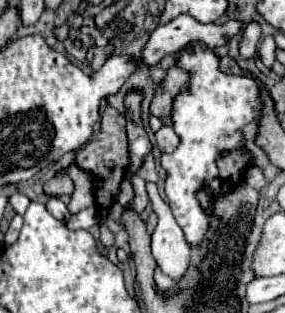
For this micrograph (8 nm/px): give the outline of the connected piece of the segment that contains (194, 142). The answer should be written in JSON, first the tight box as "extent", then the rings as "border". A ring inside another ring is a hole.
{"extent":[162,43,260,245],"border":[[[192,43],[194,53],[188,49],[182,53],[178,65],[190,73],[190,91],[180,93],[174,99],[174,131],[180,135],[180,145],[174,153],[162,155],[162,167],[168,171],[166,197],[184,237],[190,245],[198,245],[206,233],[206,213],[196,201],[196,191],[210,187],[218,197],[226,193],[234,183],[240,183],[240,175],[252,163],[252,153],[242,145],[238,129],[260,113],[258,85],[252,77],[224,75],[218,69],[218,57],[204,45]]]}

